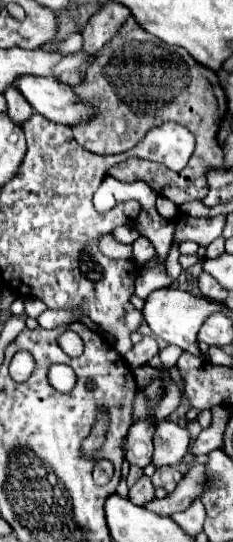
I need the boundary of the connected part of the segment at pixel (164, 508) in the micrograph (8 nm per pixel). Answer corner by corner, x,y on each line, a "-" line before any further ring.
196,464
188,470
188,474
180,480
180,484
172,494
168,494
162,500
152,500
150,504
146,504
146,508
162,516
172,516
176,512
186,510
194,500
202,498
204,486
206,486
206,466

